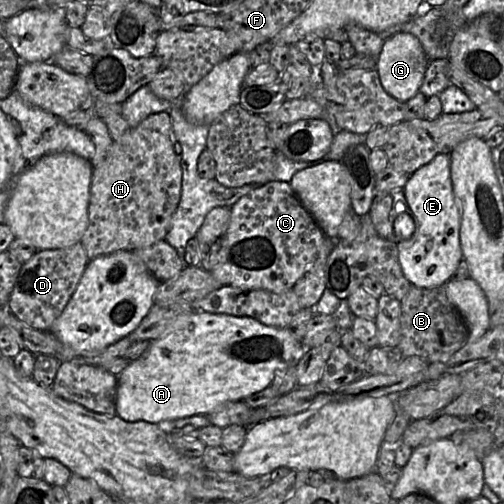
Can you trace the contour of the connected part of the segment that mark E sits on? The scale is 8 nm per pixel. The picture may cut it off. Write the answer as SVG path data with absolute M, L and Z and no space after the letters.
M449 153L436 155L413 172L403 191L408 213L414 219L412 237L400 240L398 257L405 277L413 286L435 288L445 285L455 273L463 252L460 242L461 215L453 191Z

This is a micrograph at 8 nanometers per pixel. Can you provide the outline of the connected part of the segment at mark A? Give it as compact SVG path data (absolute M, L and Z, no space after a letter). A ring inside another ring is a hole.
M192 311L179 315L159 338L150 341L151 344L148 350L139 358L131 361L117 376L116 415L128 422L146 421L158 424L161 421L175 420L193 415L207 415L223 403L241 401L256 392L264 390L271 385L278 371L285 369L292 364L297 364L305 351L302 340L296 339L288 331L287 327L276 328L266 326L256 319L248 316L232 316L205 311Z

